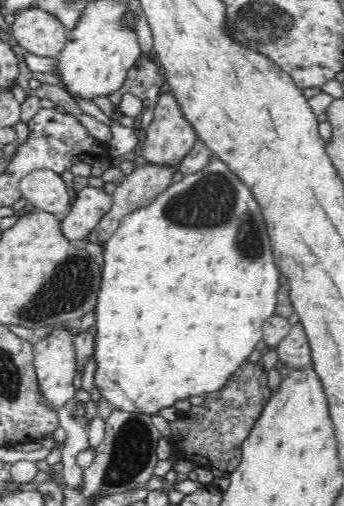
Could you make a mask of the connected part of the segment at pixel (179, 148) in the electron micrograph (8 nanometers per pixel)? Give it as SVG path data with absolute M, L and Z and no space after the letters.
M170 92L158 95L153 120L144 128L144 134L144 146L140 150L142 158L152 166L167 166L177 170L196 139L194 129L185 119L176 97Z

